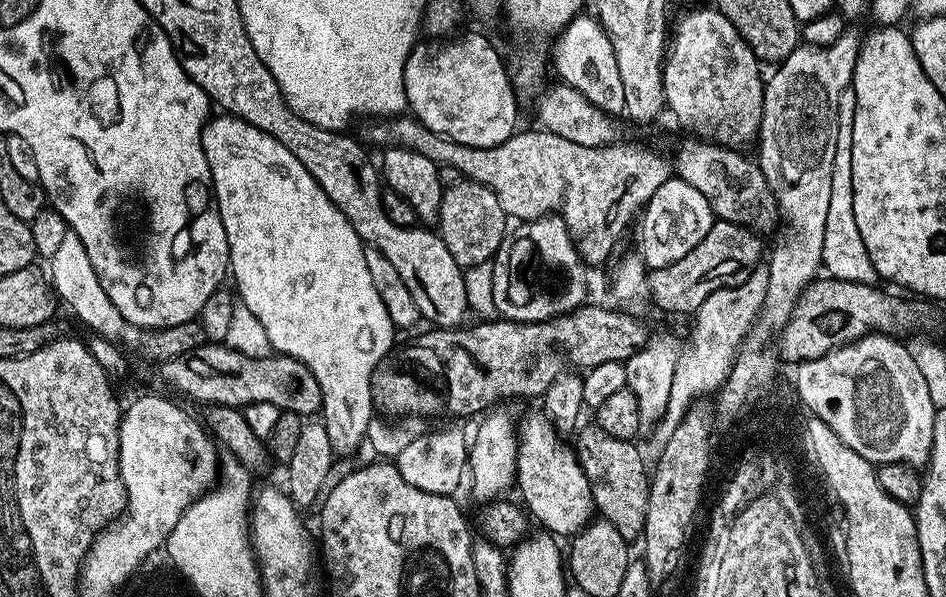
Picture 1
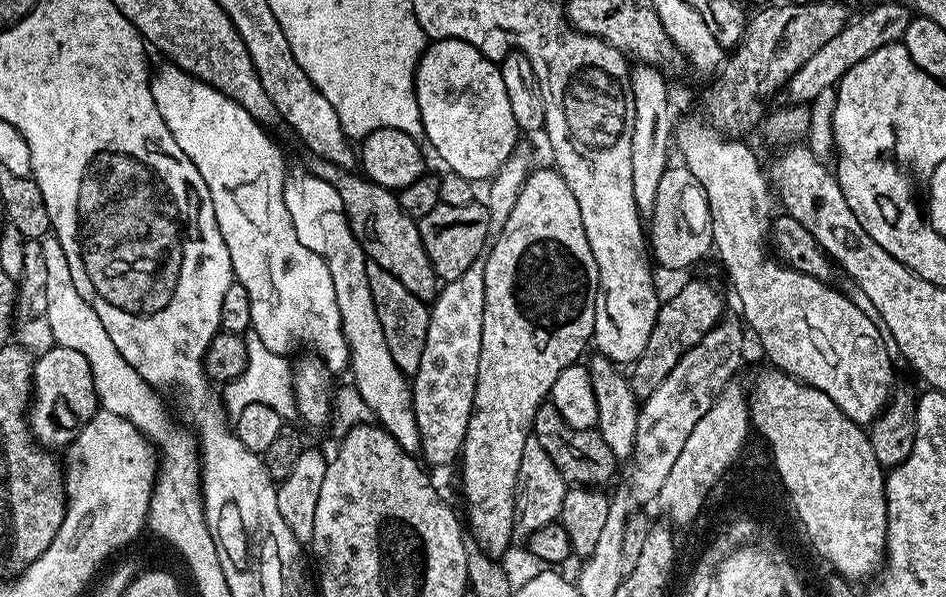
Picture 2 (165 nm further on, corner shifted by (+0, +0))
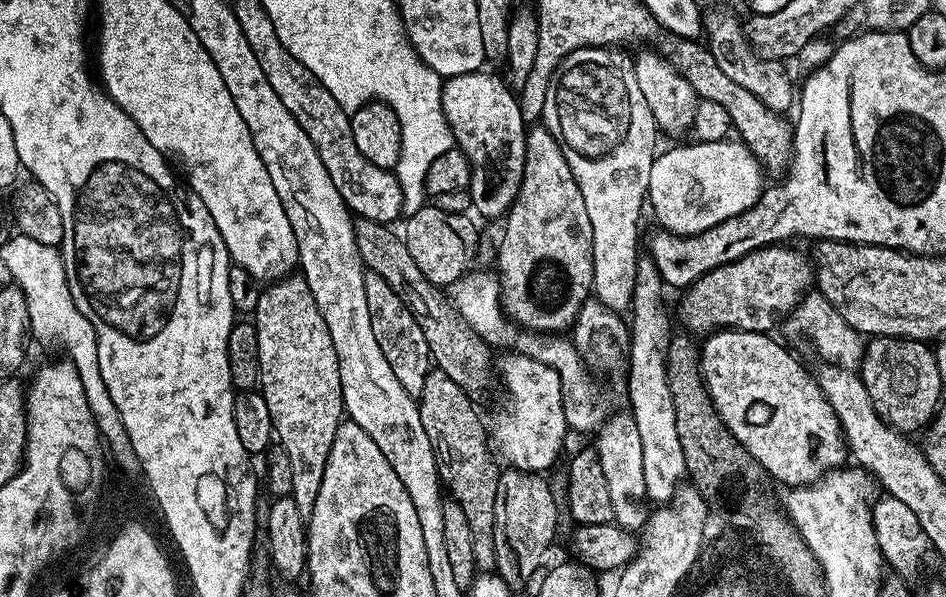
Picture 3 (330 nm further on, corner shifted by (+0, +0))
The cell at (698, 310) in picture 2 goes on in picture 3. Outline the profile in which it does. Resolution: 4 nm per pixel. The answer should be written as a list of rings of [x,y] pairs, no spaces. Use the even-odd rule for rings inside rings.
[[[784,244],[768,245],[755,248],[750,254],[738,258],[734,262],[726,262],[726,266],[718,266],[710,270],[710,274],[702,274],[693,284],[683,289],[680,300],[680,320],[692,332],[711,334],[717,330],[735,330],[738,332],[769,333],[780,315],[791,313],[811,289],[814,282],[814,268],[809,257]]]

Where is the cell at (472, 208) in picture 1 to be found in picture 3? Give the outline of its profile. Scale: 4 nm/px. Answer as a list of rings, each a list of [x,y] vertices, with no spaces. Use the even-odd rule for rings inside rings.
[[[426,206],[418,210],[418,214],[407,217],[403,221],[403,224],[405,223],[404,232],[402,231],[404,245],[410,250],[410,258],[414,258],[418,270],[426,274],[430,283],[437,286],[451,286],[473,267],[472,259],[475,258],[476,247],[480,244],[475,222],[477,223],[471,215],[450,214],[435,206]]]

